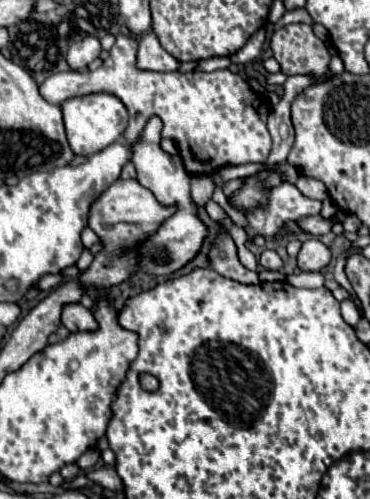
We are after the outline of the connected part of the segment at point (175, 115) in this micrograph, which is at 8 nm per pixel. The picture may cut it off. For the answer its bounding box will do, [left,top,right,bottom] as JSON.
[40,35,272,175]

